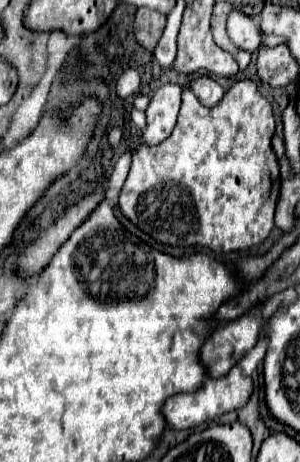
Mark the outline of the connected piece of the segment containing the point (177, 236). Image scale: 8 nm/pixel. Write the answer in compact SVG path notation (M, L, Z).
M239 81L235 83L223 97L223 101L217 107L205 107L199 103L199 99L193 95L189 87L183 89L183 103L179 111L177 125L163 143L155 147L141 147L135 151L135 159L131 163L131 171L127 175L127 181L119 193L119 209L121 213L137 225L141 231L145 231L149 237L153 237L159 243L171 245L171 247L209 247L213 253L231 253L231 251L241 251L249 249L253 245L263 243L271 229L273 229L273 215L275 215L275 203L279 197L279 187L281 187L281 175L279 175L279 161L271 149L271 137L275 133L275 119L273 119L273 109L265 97L261 97L257 85L253 81Z

